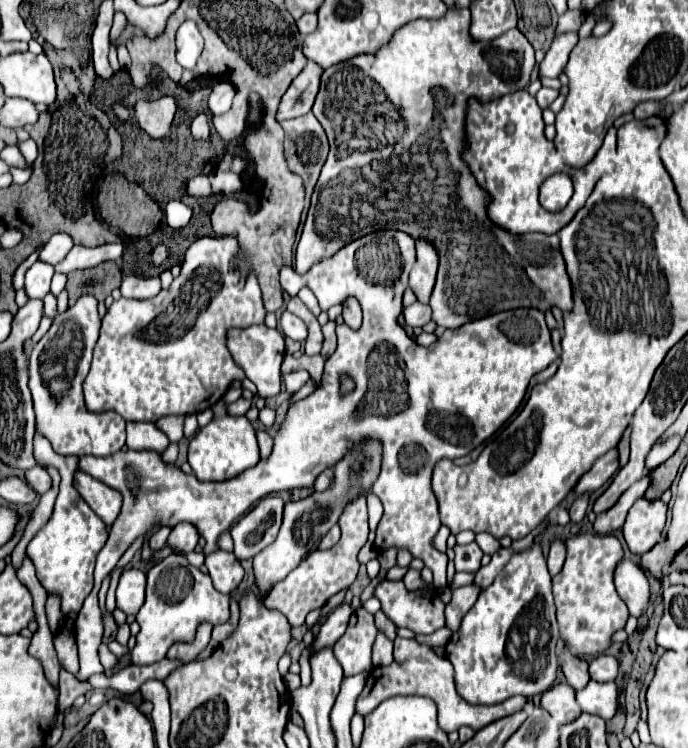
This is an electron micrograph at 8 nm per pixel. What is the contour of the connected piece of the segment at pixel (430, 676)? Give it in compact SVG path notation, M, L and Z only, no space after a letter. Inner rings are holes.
M396 638L394 640L394 662L388 666L378 666L368 674L366 686L362 694L356 698L356 714L366 716L372 712L382 700L400 696L400 694L420 694L420 696L430 696L436 706L438 706L438 724L444 732L454 732L460 726L470 726L474 730L480 730L488 726L490 722L510 716L524 708L526 698L522 696L512 696L500 704L492 706L472 706L464 698L458 696L456 686L454 686L454 668L452 664L444 658L434 654L432 648L426 644L418 644L416 640L406 640L406 638Z

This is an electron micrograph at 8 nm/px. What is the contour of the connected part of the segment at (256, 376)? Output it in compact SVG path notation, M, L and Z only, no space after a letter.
M264 324L260 326L250 326L250 328L230 328L226 332L226 346L234 358L236 364L244 370L246 378L250 378L258 394L262 398L276 396L282 386L282 374L280 374L280 364L284 358L284 336L278 328L266 328Z

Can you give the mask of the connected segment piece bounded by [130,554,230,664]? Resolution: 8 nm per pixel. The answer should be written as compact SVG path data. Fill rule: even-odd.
M168 556L168 560L154 564L148 574L146 602L136 614L140 624L140 634L136 636L136 646L130 650L134 664L152 664L166 656L170 644L176 640L192 640L196 634L196 624L212 622L222 624L228 620L228 596L220 594L208 574L192 566L186 556Z

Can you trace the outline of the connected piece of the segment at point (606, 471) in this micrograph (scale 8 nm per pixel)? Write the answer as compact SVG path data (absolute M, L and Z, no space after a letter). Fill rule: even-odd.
M612 448L602 458L598 458L594 466L580 478L580 482L574 488L576 494L598 490L604 482L608 482L616 474L616 470L618 470L618 448Z

